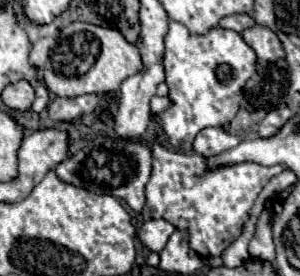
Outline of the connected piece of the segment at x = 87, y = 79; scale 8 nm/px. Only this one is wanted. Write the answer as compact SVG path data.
M73 22L61 30L57 44L49 50L49 62L43 68L43 80L55 96L111 94L121 82L139 70L141 58L135 44L127 42L117 28L103 28L87 22Z

